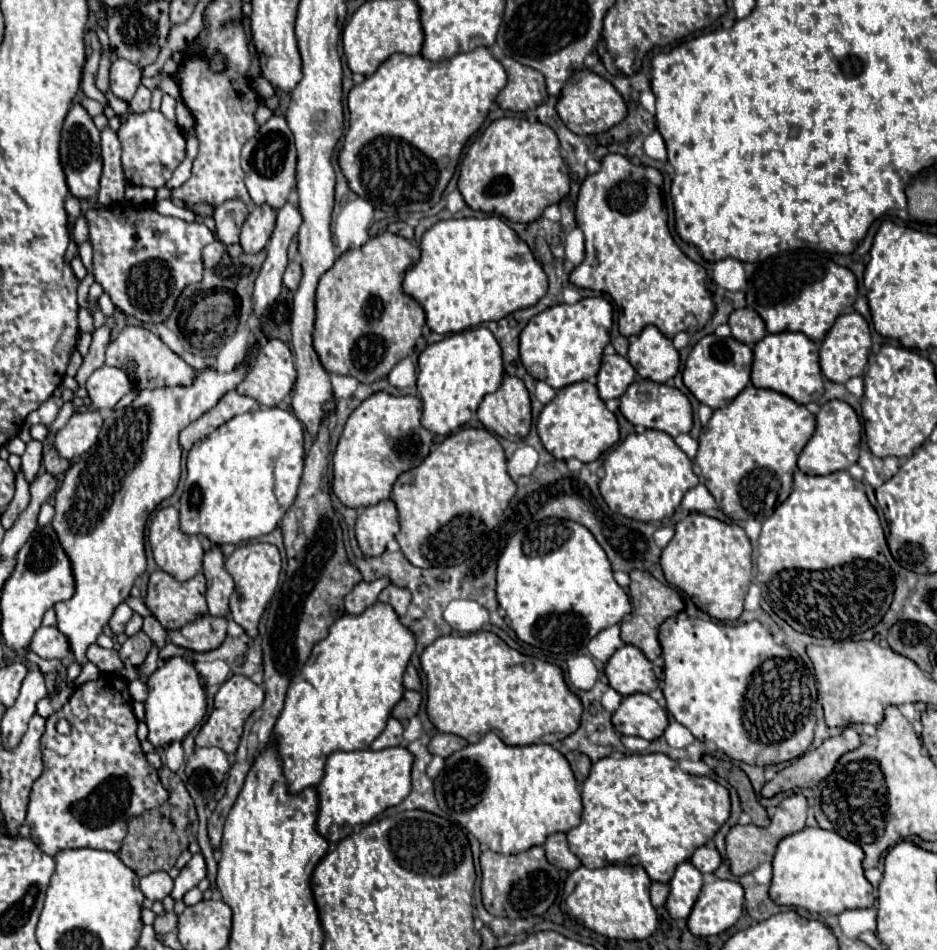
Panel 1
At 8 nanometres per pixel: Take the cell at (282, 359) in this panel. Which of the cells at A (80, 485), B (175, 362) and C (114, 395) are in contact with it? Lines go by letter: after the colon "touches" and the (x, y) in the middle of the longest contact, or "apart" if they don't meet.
A: touches (244, 376)
B: apart
C: apart

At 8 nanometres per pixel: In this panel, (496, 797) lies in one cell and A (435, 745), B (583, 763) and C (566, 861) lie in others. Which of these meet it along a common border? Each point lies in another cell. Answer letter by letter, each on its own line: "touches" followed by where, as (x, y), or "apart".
A: touches (457, 751)
B: touches (571, 770)
C: touches (553, 833)

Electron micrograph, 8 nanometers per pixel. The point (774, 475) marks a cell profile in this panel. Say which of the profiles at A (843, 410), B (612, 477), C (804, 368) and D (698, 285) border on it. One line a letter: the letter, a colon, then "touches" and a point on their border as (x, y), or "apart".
A: touches (810, 436)
B: touches (696, 471)
C: touches (778, 393)
D: apart

